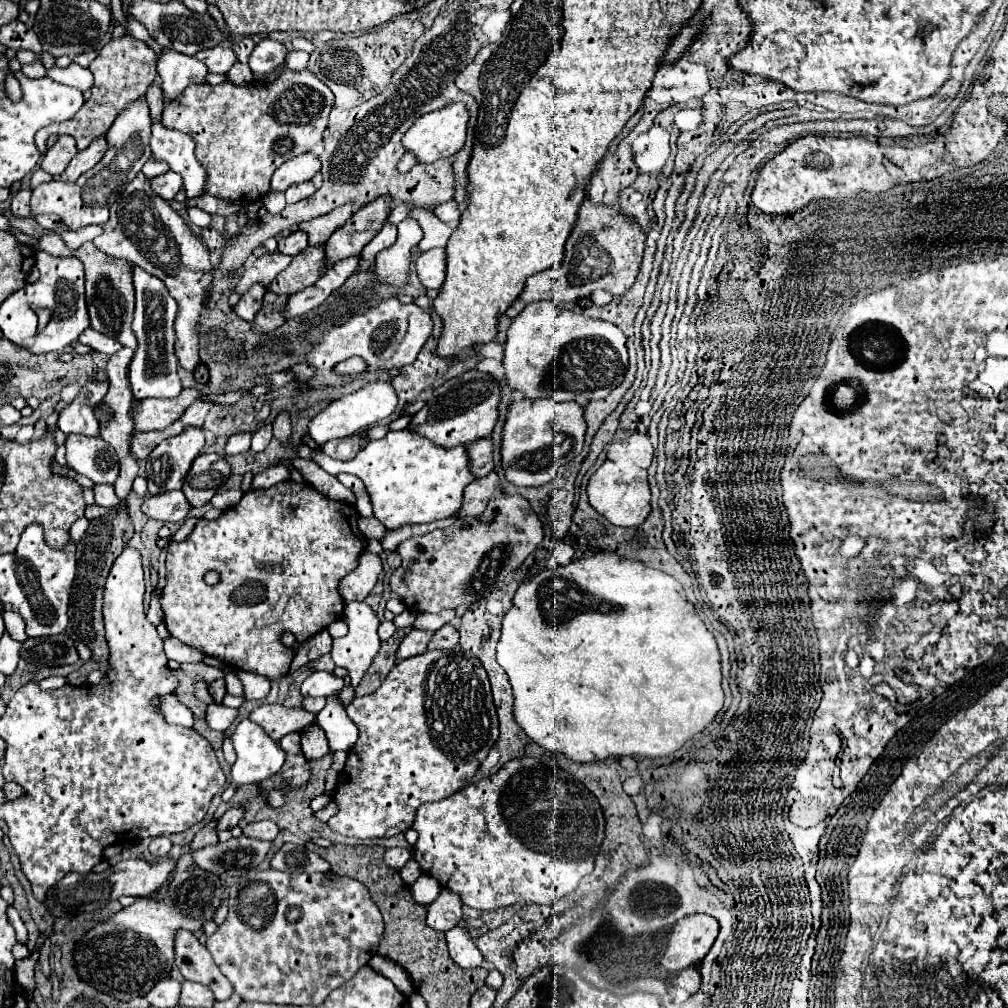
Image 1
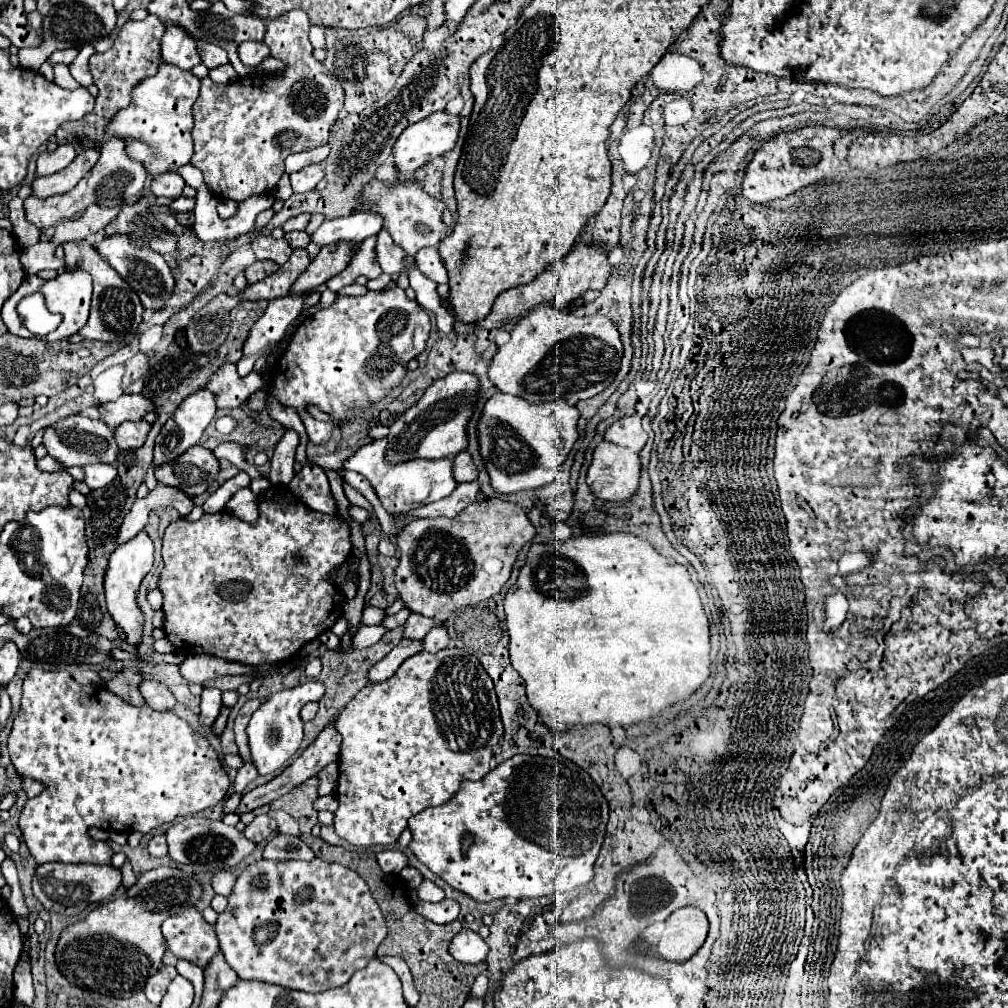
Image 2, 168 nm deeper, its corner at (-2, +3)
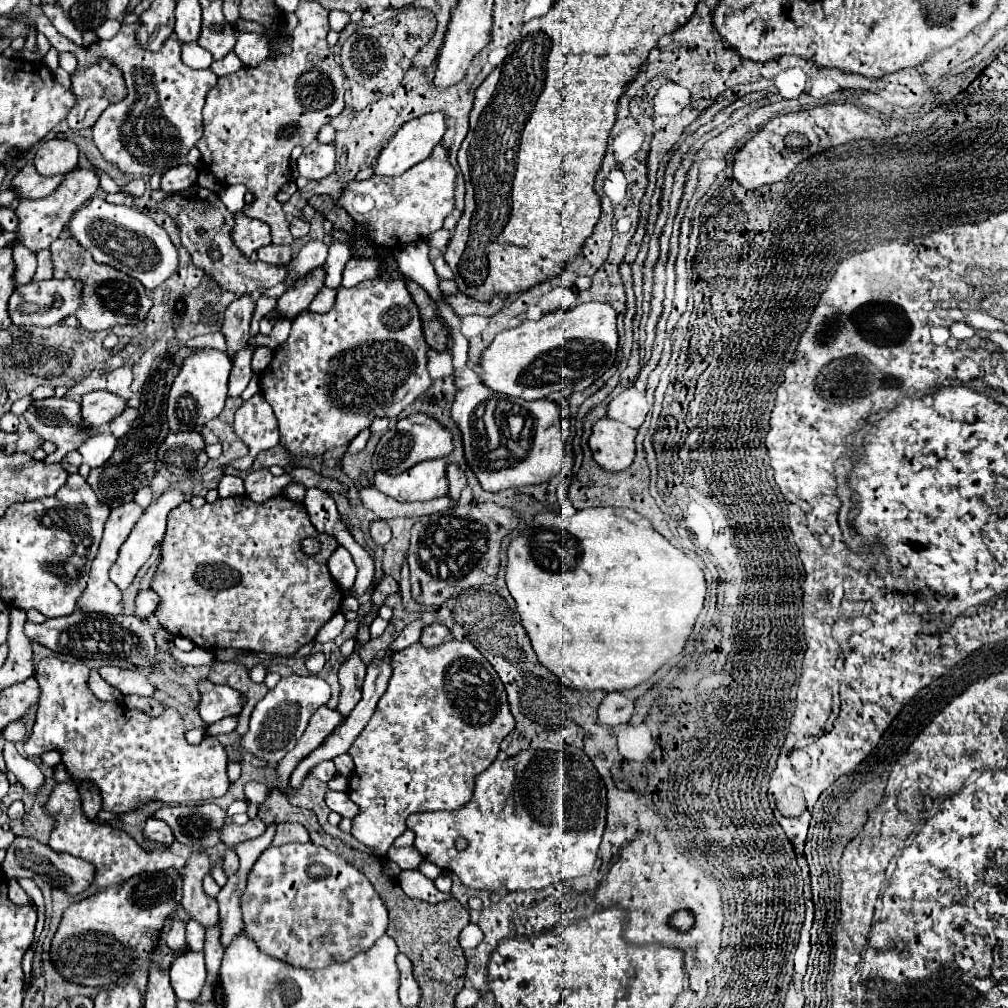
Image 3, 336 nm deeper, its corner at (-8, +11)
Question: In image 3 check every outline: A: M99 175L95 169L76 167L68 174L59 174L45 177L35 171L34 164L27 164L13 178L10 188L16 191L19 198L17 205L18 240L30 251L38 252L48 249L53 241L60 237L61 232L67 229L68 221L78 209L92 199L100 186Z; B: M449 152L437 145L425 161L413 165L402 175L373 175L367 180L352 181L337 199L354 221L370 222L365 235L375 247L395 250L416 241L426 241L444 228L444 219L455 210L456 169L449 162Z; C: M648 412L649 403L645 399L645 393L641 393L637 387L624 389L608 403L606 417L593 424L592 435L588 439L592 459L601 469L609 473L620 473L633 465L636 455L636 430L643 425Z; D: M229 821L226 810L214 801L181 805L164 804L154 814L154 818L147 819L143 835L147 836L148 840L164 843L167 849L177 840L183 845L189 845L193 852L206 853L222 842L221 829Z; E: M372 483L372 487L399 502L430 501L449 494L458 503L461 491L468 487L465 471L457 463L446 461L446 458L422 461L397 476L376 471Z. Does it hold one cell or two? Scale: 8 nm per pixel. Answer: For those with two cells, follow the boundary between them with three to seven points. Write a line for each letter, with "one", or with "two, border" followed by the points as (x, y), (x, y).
A: two, border (65, 174), (62, 181), (47, 196), (31, 199), (24, 196), (19, 198)
B: one
C: two, border (605, 417), (611, 417), (636, 429)
D: two, border (154, 818), (160, 818), (170, 828), (175, 839)
E: two, border (448, 462), (445, 467), (448, 493)

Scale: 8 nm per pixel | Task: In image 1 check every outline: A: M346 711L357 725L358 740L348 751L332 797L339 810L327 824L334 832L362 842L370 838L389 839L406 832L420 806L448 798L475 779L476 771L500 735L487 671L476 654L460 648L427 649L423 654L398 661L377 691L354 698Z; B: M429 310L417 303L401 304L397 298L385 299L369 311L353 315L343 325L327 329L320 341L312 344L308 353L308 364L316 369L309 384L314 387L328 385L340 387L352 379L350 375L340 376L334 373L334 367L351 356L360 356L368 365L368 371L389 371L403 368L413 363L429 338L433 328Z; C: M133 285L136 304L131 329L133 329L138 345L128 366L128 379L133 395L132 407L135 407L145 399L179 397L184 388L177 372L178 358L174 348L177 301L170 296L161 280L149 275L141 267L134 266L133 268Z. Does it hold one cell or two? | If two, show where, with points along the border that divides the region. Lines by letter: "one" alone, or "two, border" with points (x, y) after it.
A: one
B: one
C: one

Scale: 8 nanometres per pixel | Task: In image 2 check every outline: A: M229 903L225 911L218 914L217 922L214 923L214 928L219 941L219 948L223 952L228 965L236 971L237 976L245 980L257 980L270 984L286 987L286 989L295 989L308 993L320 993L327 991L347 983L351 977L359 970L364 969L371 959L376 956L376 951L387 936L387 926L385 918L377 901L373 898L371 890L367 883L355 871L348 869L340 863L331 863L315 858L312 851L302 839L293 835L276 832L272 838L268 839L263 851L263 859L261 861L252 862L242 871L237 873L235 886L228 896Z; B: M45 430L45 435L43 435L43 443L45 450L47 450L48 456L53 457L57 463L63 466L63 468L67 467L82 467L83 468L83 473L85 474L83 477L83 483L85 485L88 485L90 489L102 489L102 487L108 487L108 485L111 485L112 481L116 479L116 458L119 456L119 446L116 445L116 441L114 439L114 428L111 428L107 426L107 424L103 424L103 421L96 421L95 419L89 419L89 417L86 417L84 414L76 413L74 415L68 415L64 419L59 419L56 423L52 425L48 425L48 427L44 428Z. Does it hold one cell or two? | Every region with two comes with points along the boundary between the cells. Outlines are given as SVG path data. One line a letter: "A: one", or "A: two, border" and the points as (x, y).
A: two, border (314, 858), (309, 860), (293, 858), (284, 860), (263, 859)
B: two, border (115, 464), (110, 462), (94, 462), (85, 464), (82, 467)

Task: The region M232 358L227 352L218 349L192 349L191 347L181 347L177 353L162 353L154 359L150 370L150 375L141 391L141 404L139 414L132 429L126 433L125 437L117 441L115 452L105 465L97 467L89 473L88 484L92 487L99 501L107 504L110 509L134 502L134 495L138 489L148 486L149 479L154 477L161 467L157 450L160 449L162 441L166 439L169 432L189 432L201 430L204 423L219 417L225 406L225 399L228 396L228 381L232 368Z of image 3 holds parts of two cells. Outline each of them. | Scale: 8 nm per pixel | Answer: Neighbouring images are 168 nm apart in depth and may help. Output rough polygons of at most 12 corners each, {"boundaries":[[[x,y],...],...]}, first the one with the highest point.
{"boundaries":[[[184,346],[154,359],[132,429],[88,484],[110,509],[134,502],[161,467],[168,393]],[[198,349],[168,393],[170,432],[219,417],[232,358]]]}

